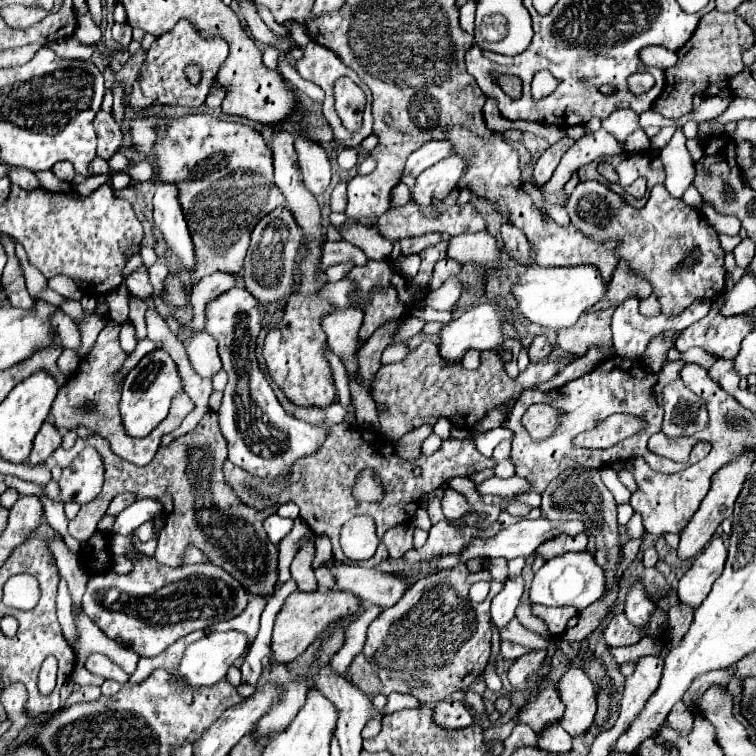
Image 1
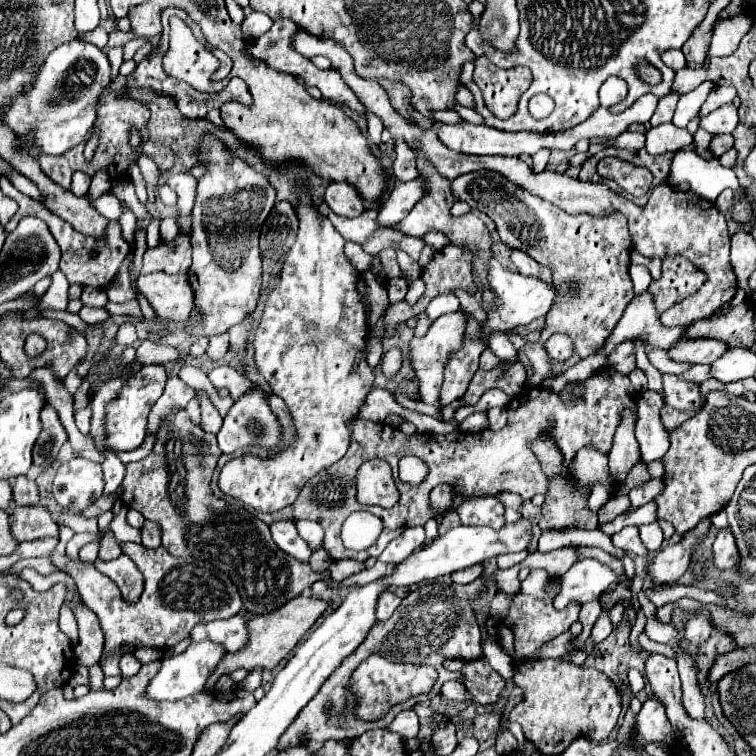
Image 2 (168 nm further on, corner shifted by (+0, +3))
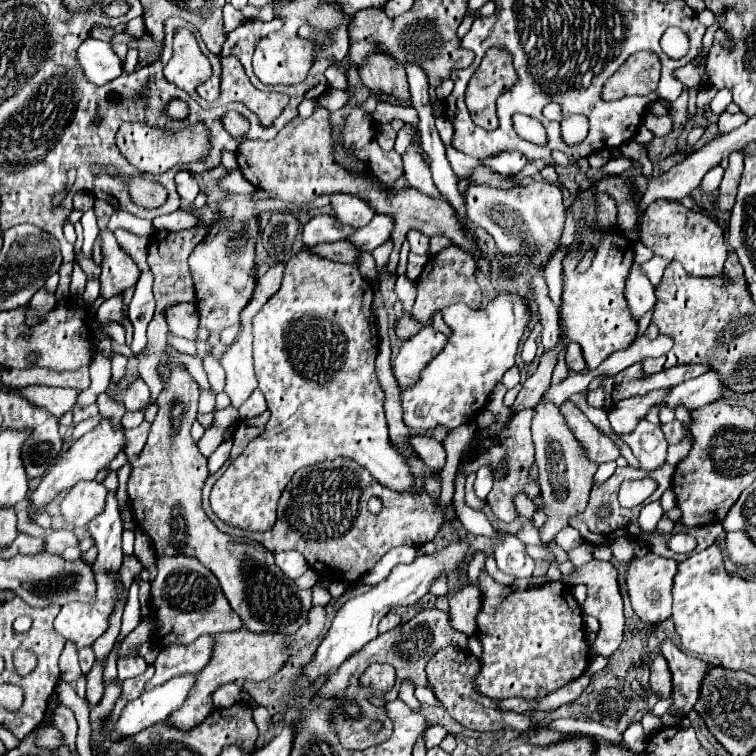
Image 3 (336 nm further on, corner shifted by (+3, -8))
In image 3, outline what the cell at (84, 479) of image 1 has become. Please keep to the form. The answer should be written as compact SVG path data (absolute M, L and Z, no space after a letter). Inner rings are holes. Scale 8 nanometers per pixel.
M96 480L80 482L66 492L62 500L62 516L72 526L88 526L94 516L104 512L106 494L108 490Z

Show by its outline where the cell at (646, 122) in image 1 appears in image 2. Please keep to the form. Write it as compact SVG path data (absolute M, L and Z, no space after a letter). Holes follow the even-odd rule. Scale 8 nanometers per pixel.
M733 103L723 105L723 107L715 109L713 113L709 113L707 117L699 119L699 127L711 135L727 133L727 131L735 129L735 125L737 125L737 109Z

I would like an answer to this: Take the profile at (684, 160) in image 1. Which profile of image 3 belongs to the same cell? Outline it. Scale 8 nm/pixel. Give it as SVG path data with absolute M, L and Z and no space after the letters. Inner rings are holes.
M716 166L716 168L708 170L708 174L706 174L706 176L702 178L702 182L700 182L700 188L702 188L704 192L708 192L708 194L718 192L718 184L720 184L720 180L722 180L722 174L724 174L722 166Z

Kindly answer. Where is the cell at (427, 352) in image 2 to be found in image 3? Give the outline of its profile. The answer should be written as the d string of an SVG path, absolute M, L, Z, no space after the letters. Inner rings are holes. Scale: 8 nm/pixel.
M428 326L406 340L392 362L392 374L398 386L404 388L406 384L414 384L414 380L418 380L418 372L442 350L442 344L446 344L446 336Z

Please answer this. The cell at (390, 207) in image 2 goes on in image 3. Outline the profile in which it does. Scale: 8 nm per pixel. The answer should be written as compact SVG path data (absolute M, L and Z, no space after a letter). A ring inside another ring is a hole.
M376 214L368 226L356 230L354 234L348 236L348 240L352 242L352 246L356 246L358 250L368 250L372 252L374 248L382 246L388 238L390 238L390 232L394 228L394 222L390 216L386 214Z

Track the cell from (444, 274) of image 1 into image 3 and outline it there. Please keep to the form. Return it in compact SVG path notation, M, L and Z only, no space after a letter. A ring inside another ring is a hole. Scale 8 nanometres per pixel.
M448 246L442 252L438 252L436 256L430 256L416 282L418 318L422 318L426 314L426 320L428 320L432 312L442 310L454 302L464 302L470 308L478 310L482 304L482 292L480 292L480 286L476 284L474 272L476 272L476 260L468 252L462 252L458 246ZM432 300L434 300L434 306L432 306Z

